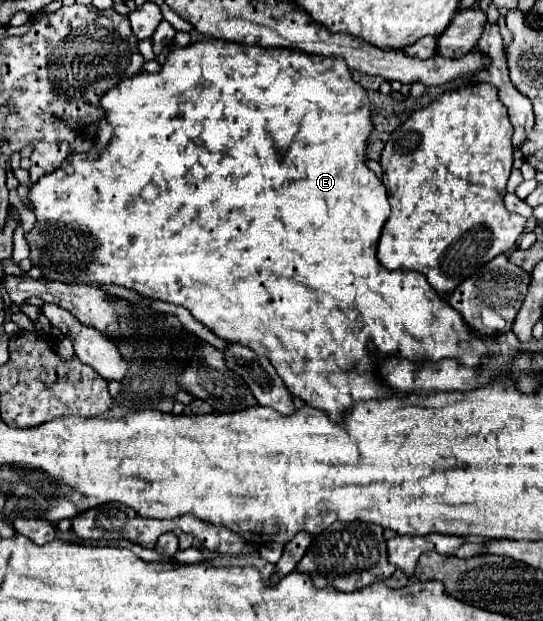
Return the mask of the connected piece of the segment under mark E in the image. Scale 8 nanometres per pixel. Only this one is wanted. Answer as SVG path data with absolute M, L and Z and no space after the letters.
M201 40L169 52L161 72L143 72L141 76L123 80L105 92L101 106L107 112L105 120L85 130L87 134L95 134L97 148L87 154L71 154L61 168L43 176L29 192L37 222L35 228L25 234L25 240L35 250L29 258L41 268L43 278L67 284L117 284L149 298L185 306L219 338L239 342L259 356L267 356L289 388L289 394L325 412L333 424L345 422L345 412L349 412L355 402L395 396L395 390L381 382L377 372L379 358L395 356L411 362L439 362L453 358L465 366L481 366L481 362L491 356L483 340L479 340L465 320L461 320L461 312L449 308L449 302L427 284L421 272L391 272L377 260L377 240L385 220L389 218L389 202L383 182L365 164L367 140L373 132L371 104L363 86L351 78L345 60L297 52L291 48L261 48L227 40Z

